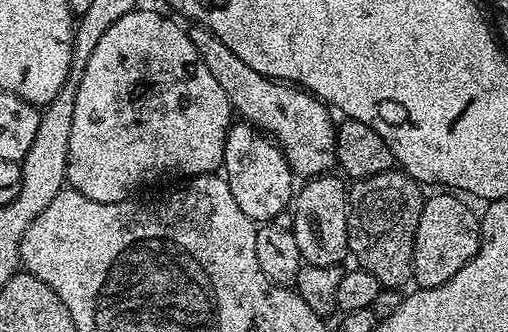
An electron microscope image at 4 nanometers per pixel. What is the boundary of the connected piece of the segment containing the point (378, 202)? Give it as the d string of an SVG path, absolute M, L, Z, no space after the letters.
M398 168L349 183L346 191L346 223L349 253L361 269L367 270L386 288L402 288L414 277L414 241L424 201L423 187Z

